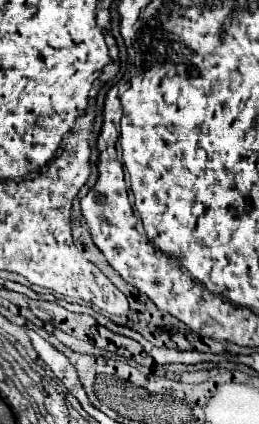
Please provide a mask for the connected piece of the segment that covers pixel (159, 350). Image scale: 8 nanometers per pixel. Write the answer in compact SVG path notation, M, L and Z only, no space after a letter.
M118 325L118 333L126 335L126 337L132 337L136 339L144 351L156 361L156 363L188 363L188 365L194 365L194 363L202 363L202 361L220 361L218 355L214 353L202 353L202 351L178 351L178 349L168 349L168 347L154 347L148 339L144 339L140 333L132 331L130 327L120 327Z

